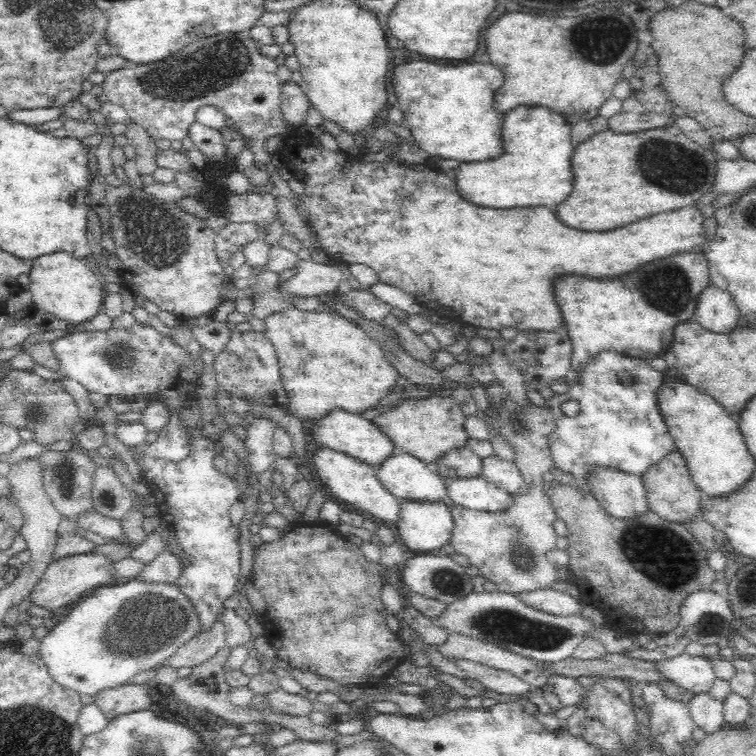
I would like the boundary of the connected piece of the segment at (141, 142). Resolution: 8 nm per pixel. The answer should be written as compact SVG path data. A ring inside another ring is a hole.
M127 122L125 130L127 144L135 148L135 159L137 162L137 170L141 175L153 175L159 167L157 163L158 149L148 131L139 124Z

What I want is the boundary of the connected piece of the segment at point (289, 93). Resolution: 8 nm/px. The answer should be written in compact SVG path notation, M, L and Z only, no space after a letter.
M289 80L280 84L280 102L285 122L291 126L305 122L310 101L299 83Z

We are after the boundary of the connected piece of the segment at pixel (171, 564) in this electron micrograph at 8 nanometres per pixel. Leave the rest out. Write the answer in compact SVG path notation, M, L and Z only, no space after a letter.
M166 550L156 555L155 559L149 562L137 576L144 582L176 584L176 581L182 574L182 567L178 555Z

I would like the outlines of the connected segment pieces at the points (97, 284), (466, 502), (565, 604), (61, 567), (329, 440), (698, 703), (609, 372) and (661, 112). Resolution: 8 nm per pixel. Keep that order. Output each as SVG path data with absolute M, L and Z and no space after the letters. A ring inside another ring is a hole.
M59 251L40 256L31 263L32 269L30 269L28 290L32 293L32 304L35 309L44 310L70 325L84 324L86 321L90 322L100 312L104 298L102 296L103 284L97 271L88 268L85 260L76 259L69 253Z
M482 476L476 477L445 477L447 496L453 504L475 511L498 513L505 511L512 499L510 493L498 488L493 482Z
M550 587L518 592L516 596L528 606L556 616L580 614L581 598L573 598L564 591L556 591Z
M86 552L53 560L43 572L38 584L31 590L32 602L52 612L63 611L70 602L80 600L93 589L108 585L116 579L112 573L114 561L105 554Z
M332 410L320 422L314 422L314 426L310 426L310 434L319 445L342 452L375 468L397 451L390 437L387 437L371 420L362 417L361 414L355 415L344 410Z
M696 693L687 703L694 723L707 734L721 731L725 724L723 702L714 699L709 693Z
M613 350L602 351L589 360L577 385L571 386L564 393L554 393L550 398L544 399L544 406L548 407L555 418L555 427L549 436L554 466L564 472L570 472L573 476L572 482L580 491L589 494L588 472L593 467L619 468L630 475L641 475L676 449L674 439L670 436L661 409L657 405L657 391L664 382L663 373L654 369L647 360L626 356ZM619 372L630 372L631 382L623 383L618 377ZM566 400L576 400L580 405L576 415L570 416L562 411L561 406Z
M652 52L648 55L642 68L636 69L629 78L630 95L622 101L621 109L607 119L608 128L617 133L633 133L653 128L669 127L674 125L677 116L672 108L673 102L668 98L658 68L658 57Z

